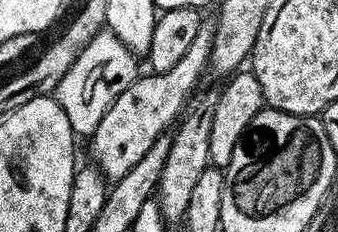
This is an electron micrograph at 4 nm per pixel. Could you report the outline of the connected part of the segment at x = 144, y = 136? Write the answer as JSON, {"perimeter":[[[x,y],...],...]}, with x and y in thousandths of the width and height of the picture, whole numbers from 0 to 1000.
{"perimeter":[[[601,116],[589,151],[577,151],[577,185],[565,185],[553,237],[541,237],[541,254],[530,254],[530,272],[518,272],[506,306],[444,310],[441,332],[408,328],[388,375],[376,375],[376,392],[364,392],[364,409],[352,409],[340,444],[328,444],[317,496],[305,496],[305,517],[293,547],[281,547],[269,595],[272,690],[314,772],[325,784],[364,772],[364,754],[376,754],[376,737],[388,737],[388,720],[399,720],[399,703],[411,703],[411,685],[423,685],[423,668],[447,651],[453,621],[491,586],[488,552],[500,534],[509,543],[538,500],[550,466],[547,431],[568,409],[583,345],[612,315],[627,216],[630,129]]]}

